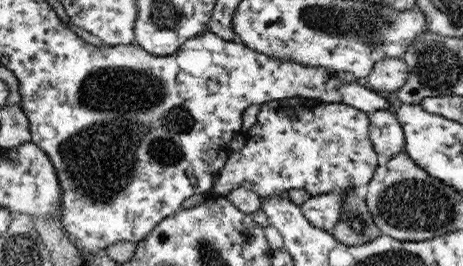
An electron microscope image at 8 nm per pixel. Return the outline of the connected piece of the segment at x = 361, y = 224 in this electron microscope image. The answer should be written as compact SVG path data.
M354 186L340 190L343 200L342 218L330 230L338 242L355 247L372 242L378 234L374 217L367 207L367 201L354 193Z

